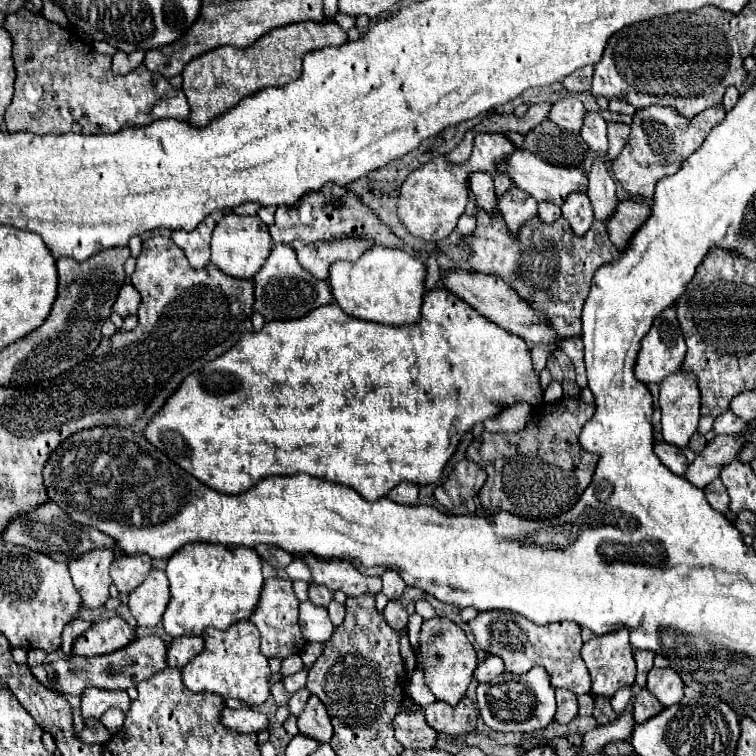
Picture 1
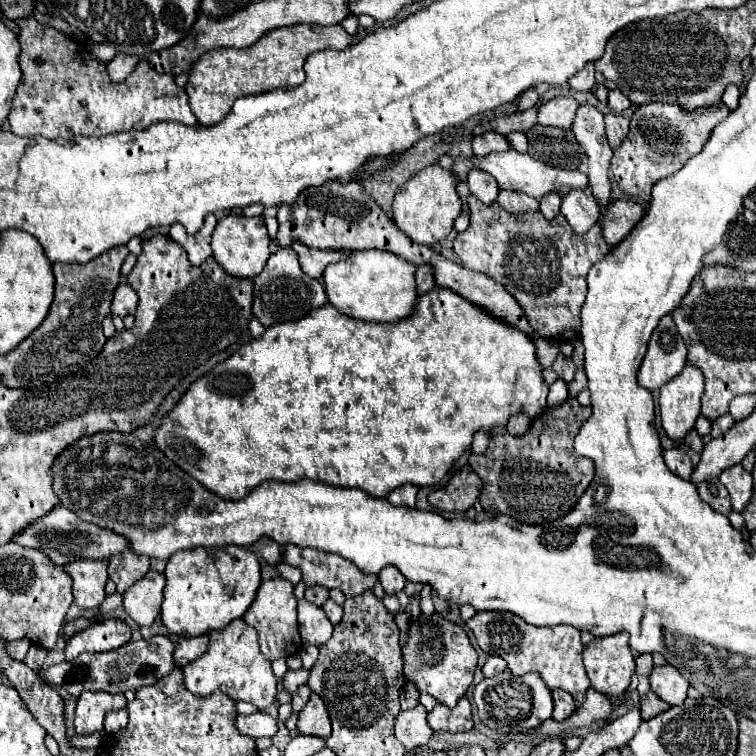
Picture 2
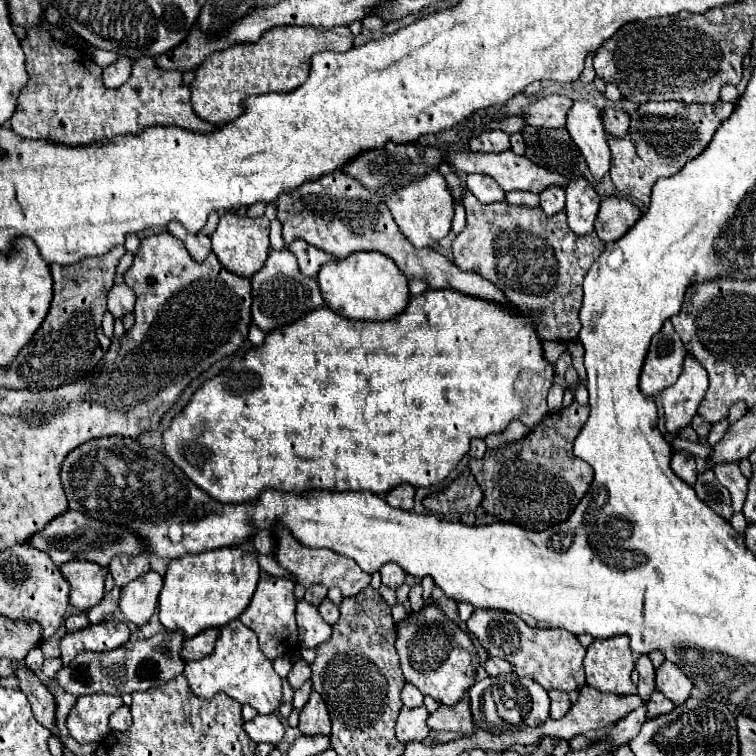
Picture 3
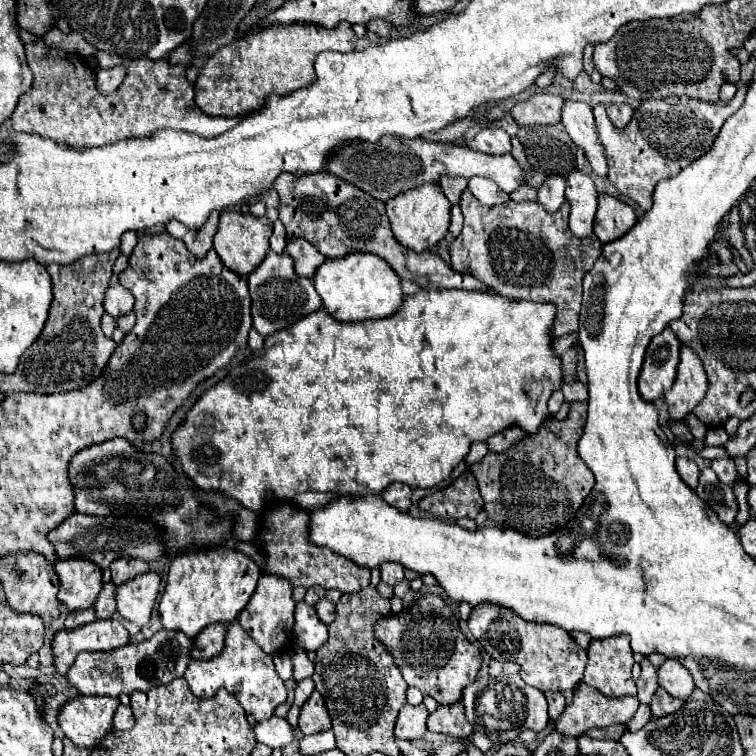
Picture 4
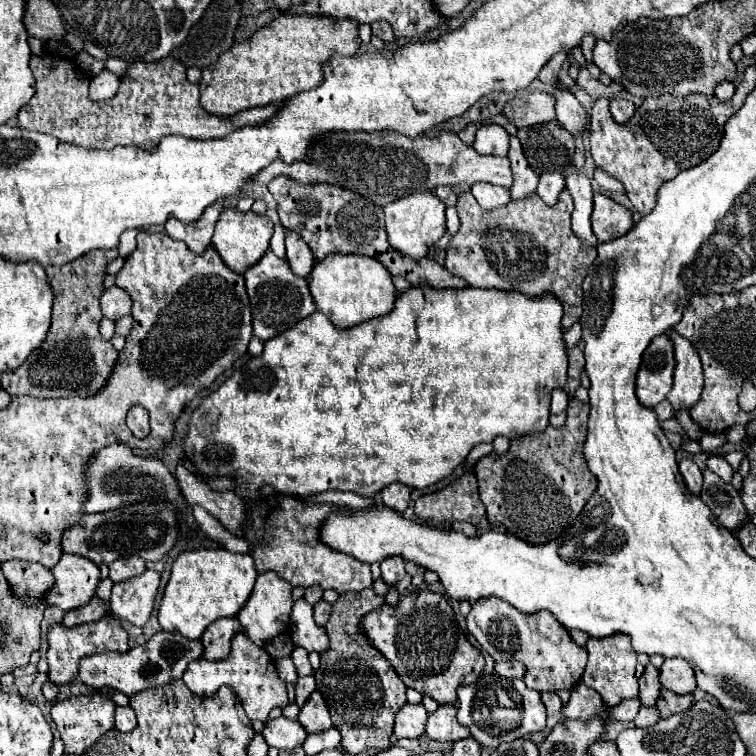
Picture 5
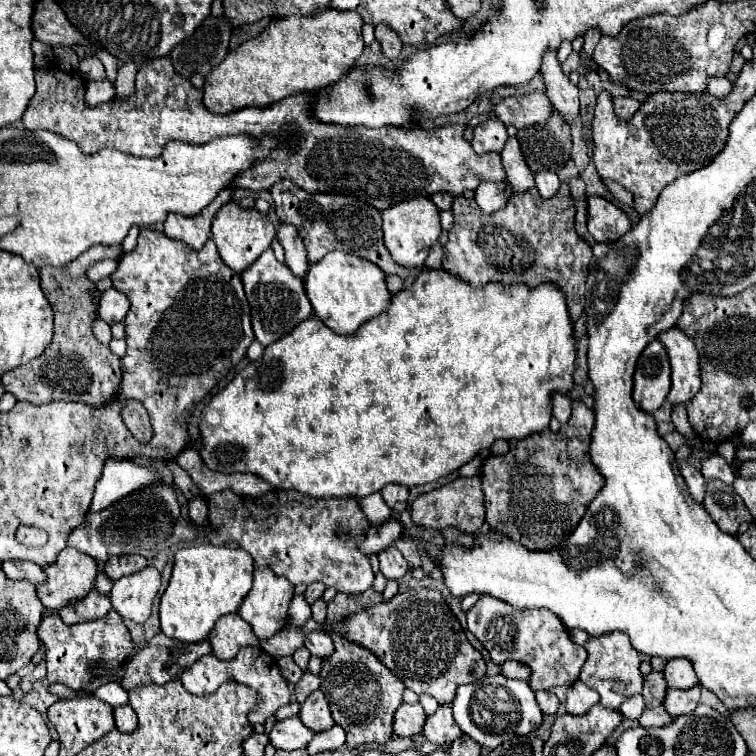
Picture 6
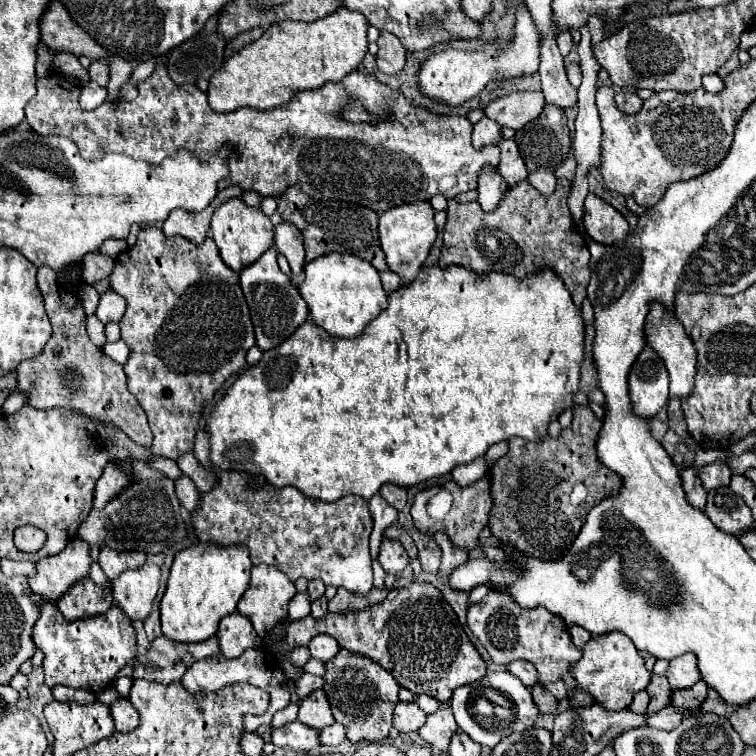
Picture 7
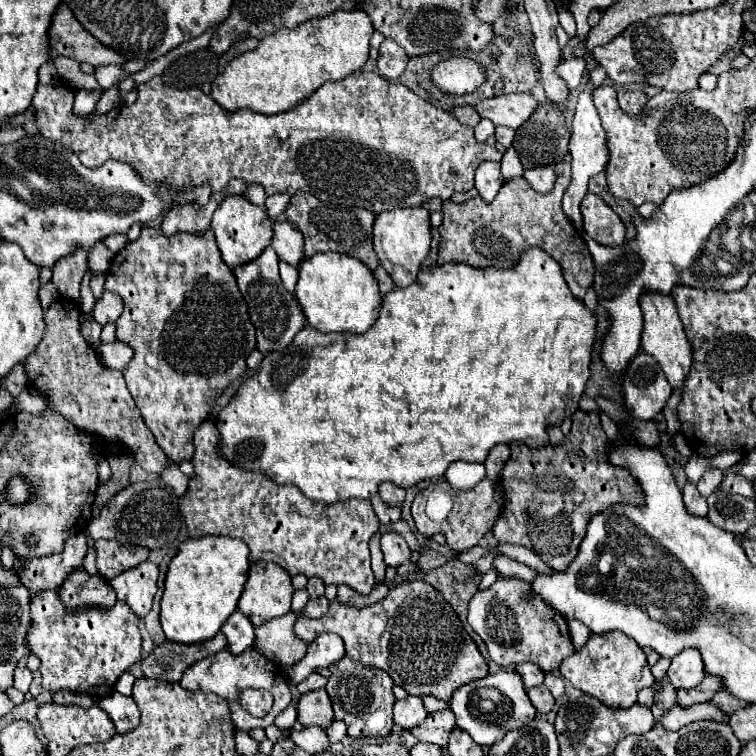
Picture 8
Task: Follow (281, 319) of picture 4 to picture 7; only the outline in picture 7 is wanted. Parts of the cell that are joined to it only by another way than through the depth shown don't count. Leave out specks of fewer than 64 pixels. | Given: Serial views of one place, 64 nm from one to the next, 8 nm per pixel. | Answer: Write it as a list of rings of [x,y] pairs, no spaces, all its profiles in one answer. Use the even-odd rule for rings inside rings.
[[[266,250],[254,264],[246,266],[240,272],[240,286],[244,290],[246,302],[250,306],[250,316],[256,332],[256,344],[262,350],[270,350],[280,346],[288,336],[294,334],[294,330],[308,320],[308,304],[298,292],[298,286],[278,268],[276,262],[276,250]]]

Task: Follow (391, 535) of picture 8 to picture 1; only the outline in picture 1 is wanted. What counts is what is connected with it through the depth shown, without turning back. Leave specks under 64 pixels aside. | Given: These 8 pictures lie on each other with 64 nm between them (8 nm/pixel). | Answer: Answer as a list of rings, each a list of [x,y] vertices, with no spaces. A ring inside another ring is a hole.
[[[392,570],[384,572],[384,576],[382,576],[382,592],[386,594],[388,600],[400,600],[404,588],[406,588],[406,584],[404,584],[404,580],[400,580],[400,576],[396,572],[392,572]]]

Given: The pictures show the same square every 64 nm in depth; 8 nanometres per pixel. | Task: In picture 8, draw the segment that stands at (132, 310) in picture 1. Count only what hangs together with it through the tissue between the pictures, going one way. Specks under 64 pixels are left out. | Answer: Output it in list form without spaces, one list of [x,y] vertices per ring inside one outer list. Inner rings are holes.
[[[104,292],[96,302],[94,320],[100,322],[100,324],[116,322],[120,318],[120,314],[122,314],[122,308],[124,308],[124,302],[122,302],[122,298],[118,294]]]

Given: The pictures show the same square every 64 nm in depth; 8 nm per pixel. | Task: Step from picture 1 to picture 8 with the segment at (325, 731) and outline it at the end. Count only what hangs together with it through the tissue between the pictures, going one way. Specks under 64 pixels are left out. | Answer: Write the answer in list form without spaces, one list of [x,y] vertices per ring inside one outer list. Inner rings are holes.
[[[324,688],[312,690],[300,696],[300,702],[298,702],[298,722],[300,724],[326,728],[332,720],[334,720],[332,702]]]

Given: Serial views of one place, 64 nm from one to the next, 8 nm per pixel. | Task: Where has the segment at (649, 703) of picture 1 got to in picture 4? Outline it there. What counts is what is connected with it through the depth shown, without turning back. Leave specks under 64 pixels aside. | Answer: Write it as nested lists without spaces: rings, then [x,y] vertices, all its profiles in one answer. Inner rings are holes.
[[[662,688],[656,690],[652,702],[650,702],[650,710],[652,710],[652,718],[660,718],[666,714],[676,712],[678,708],[682,708],[682,700],[668,696],[668,692],[664,692]]]

